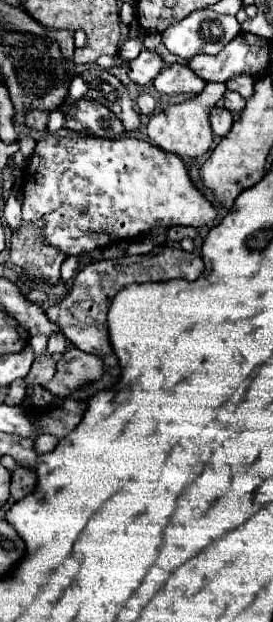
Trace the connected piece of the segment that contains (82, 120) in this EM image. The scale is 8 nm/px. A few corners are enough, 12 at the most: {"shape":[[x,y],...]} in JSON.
{"shape":[[95,100],[59,108],[65,128],[97,138],[123,136],[121,120]]}

